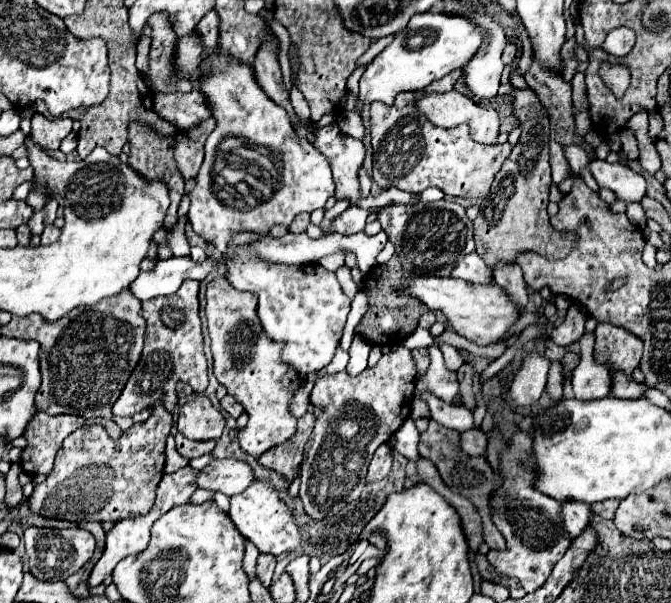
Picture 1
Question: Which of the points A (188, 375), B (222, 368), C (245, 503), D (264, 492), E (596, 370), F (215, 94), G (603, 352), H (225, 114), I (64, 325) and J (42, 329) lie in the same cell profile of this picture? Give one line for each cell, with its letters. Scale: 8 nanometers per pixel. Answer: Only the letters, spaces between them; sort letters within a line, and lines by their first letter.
A
B
C D
E
F H
G
I J

